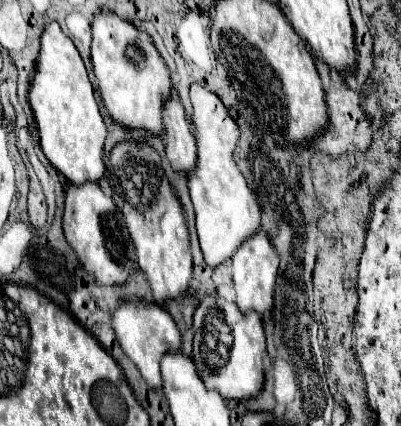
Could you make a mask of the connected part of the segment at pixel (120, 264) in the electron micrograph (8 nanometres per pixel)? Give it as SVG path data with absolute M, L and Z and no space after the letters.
M86 182L82 186L76 186L76 184L66 186L66 190L64 190L64 236L66 236L68 244L74 248L74 252L78 254L82 266L90 274L96 276L98 284L122 284L128 280L128 276L136 268L136 252L130 242L128 228L124 226L122 212L116 208L114 200L108 198L100 190L100 186L96 182Z

